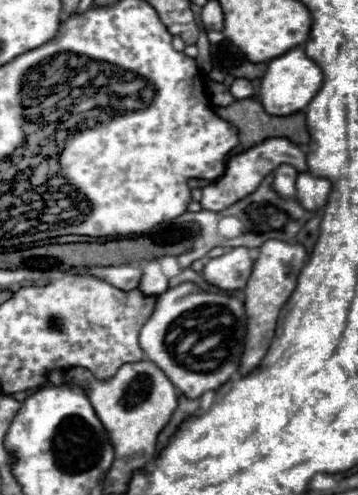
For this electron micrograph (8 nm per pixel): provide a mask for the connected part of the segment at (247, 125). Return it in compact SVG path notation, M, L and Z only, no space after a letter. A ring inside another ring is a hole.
M243 99L243 101L235 101L229 107L217 107L215 113L229 121L231 125L235 125L239 129L239 145L233 149L233 153L243 153L255 145L259 145L263 139L271 139L271 137L287 137L297 145L307 145L309 143L309 133L307 133L307 125L305 125L305 113L293 113L287 117L273 117L269 113L265 113L263 105L255 99Z

